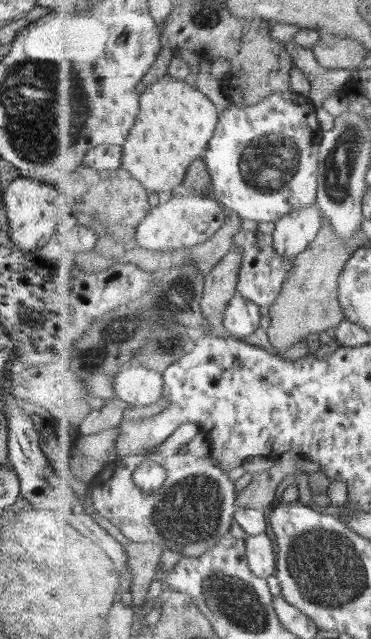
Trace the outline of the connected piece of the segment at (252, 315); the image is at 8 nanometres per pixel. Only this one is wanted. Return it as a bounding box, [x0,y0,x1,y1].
[223,293,261,337]

